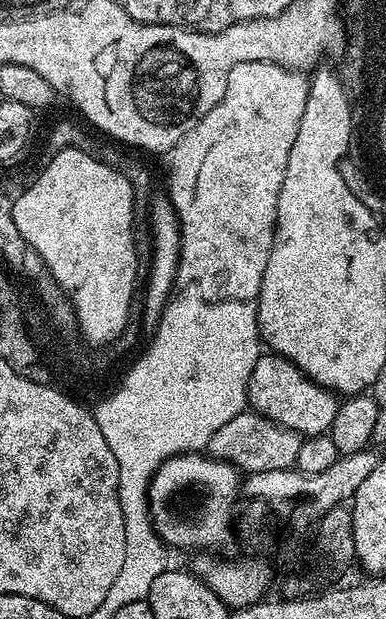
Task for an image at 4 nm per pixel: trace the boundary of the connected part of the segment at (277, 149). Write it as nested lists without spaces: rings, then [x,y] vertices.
[[[274,62],[235,64],[235,68],[231,68],[231,72],[227,76],[227,88],[223,92],[219,104],[215,104],[215,108],[211,108],[211,112],[207,112],[207,116],[203,116],[203,120],[199,120],[199,124],[195,124],[195,128],[191,128],[191,132],[184,134],[167,152],[167,158],[169,158],[167,195],[173,202],[181,233],[176,281],[181,286],[182,284],[185,285],[189,289],[186,291],[192,292],[204,302],[253,302],[261,290],[263,272],[267,272],[267,260],[271,256],[273,233],[277,230],[279,192],[283,188],[283,180],[287,176],[287,162],[291,156],[291,144],[297,142],[299,124],[303,120],[303,110],[307,108],[309,102],[309,82],[304,73],[288,70],[285,66],[280,66]]]

